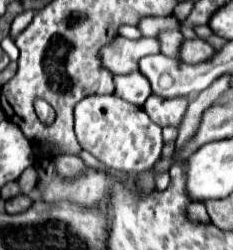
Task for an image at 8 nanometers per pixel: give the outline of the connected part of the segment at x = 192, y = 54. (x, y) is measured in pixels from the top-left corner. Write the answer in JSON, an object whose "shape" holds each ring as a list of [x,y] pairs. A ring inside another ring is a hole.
{"shape":[[[193,38],[193,40],[183,40],[183,46],[179,50],[179,58],[187,64],[197,64],[197,62],[205,62],[215,54],[215,50],[201,38]]]}

